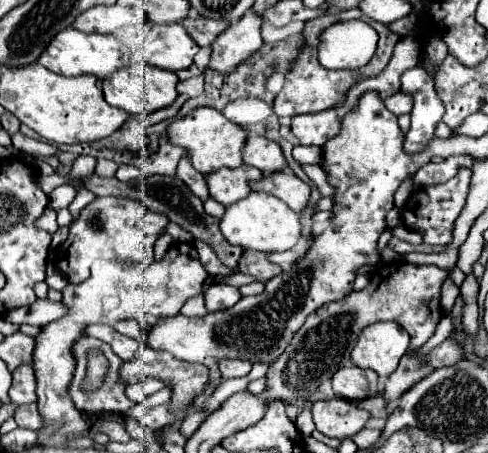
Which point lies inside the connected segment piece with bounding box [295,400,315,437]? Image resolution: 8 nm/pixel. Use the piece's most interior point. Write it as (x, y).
(304, 422)

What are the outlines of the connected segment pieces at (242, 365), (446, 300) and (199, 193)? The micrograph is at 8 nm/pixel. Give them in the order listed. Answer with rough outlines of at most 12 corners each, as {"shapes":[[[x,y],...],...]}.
{"shapes":[[[222,359],[224,379],[244,377],[252,369],[250,361]],[[450,279],[442,289],[442,309],[450,313],[460,289]],[[180,159],[176,177],[190,187],[200,201],[208,199],[204,175]]]}

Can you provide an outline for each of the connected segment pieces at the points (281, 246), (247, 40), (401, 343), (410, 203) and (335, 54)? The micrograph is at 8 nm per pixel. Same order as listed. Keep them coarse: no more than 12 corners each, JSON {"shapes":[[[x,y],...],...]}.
{"shapes":[[[252,191],[226,207],[220,231],[232,245],[288,251],[298,213]],[[252,9],[212,45],[210,67],[230,71],[262,47]],[[398,323],[362,329],[352,363],[388,377],[408,351]],[[472,169],[412,191],[404,227],[448,245],[470,191]],[[334,23],[320,37],[322,67],[356,71],[372,59],[376,31]]]}

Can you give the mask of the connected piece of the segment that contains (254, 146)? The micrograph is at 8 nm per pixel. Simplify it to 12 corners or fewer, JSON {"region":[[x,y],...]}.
{"region":[[250,133],[244,163],[264,175],[286,167],[280,145]]}

